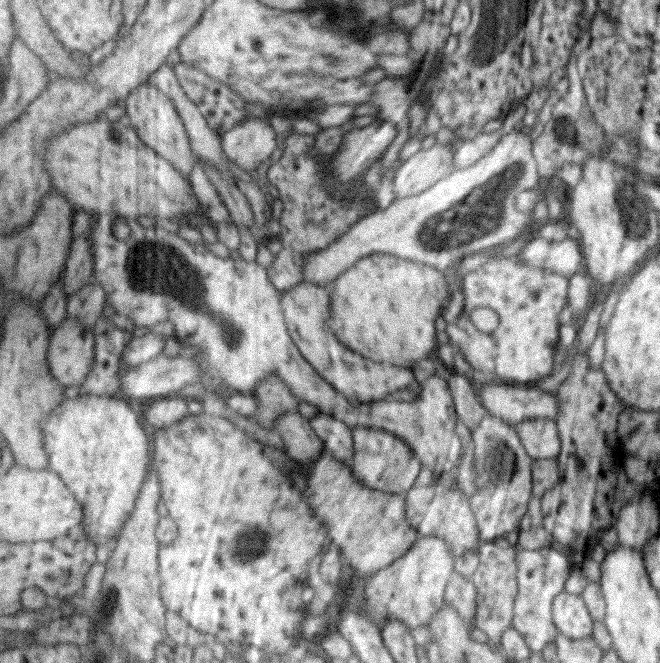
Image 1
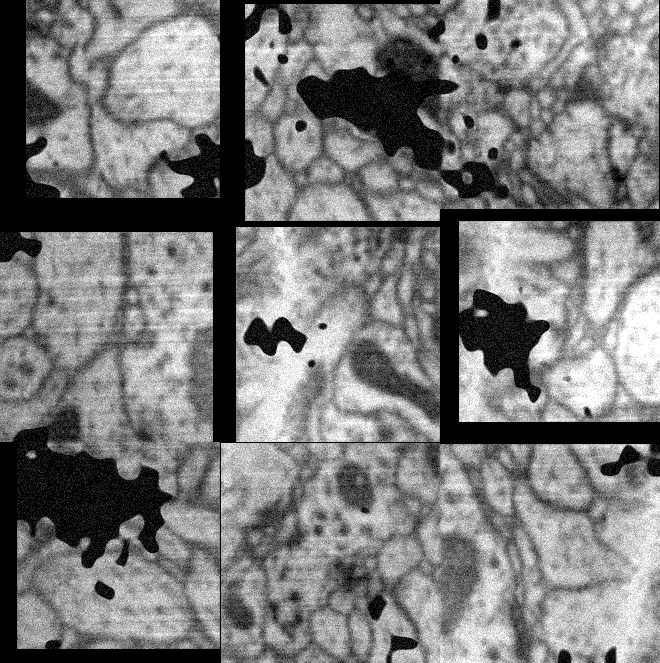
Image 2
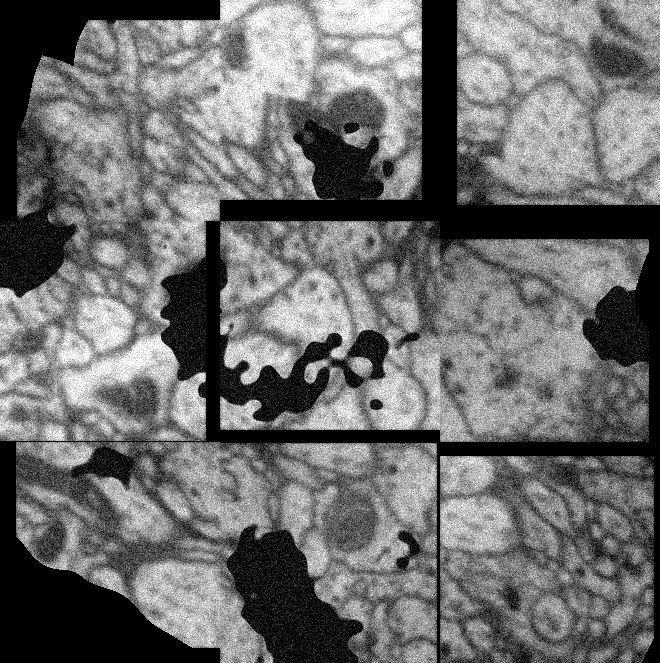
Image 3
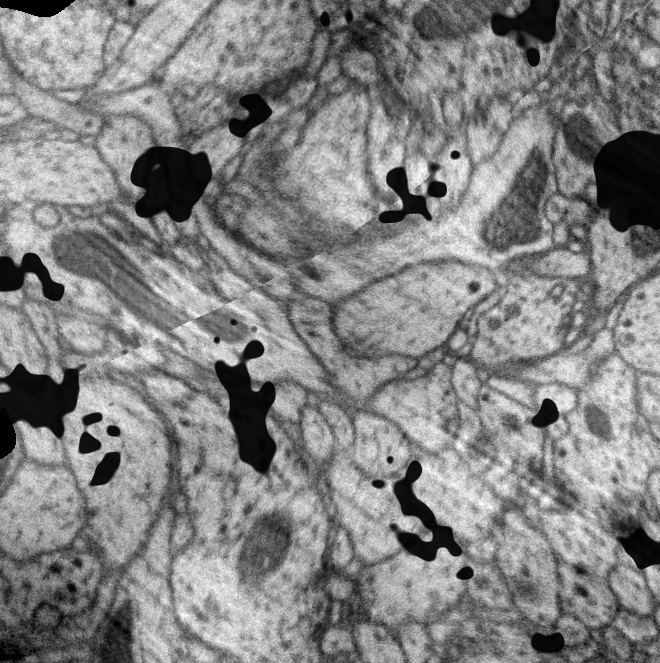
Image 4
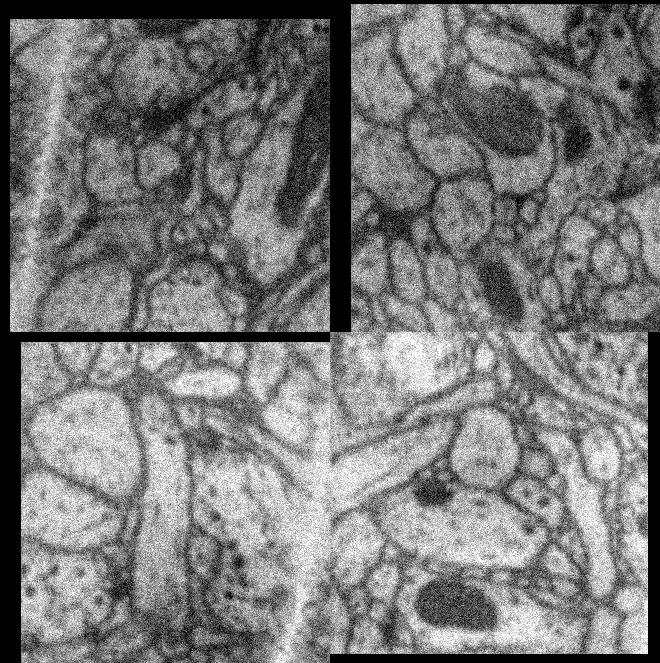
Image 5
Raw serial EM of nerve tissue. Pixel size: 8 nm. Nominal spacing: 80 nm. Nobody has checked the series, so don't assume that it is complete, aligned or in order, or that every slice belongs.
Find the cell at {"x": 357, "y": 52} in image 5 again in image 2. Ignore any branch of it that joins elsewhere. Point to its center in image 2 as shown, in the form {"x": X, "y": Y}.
{"x": 557, "y": 474}

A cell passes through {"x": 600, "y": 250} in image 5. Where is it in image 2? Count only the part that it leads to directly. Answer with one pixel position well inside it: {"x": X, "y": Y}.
{"x": 332, "y": 630}

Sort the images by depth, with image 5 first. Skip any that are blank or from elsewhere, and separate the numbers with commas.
5, 3, 1, 4, 2

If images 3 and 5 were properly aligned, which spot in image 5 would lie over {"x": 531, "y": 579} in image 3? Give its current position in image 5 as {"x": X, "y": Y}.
{"x": 486, "y": 310}

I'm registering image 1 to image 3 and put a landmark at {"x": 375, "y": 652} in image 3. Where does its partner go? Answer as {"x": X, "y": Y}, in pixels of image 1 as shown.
{"x": 587, "y": 554}

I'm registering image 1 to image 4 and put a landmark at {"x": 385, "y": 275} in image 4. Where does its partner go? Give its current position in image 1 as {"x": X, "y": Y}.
{"x": 343, "y": 270}

